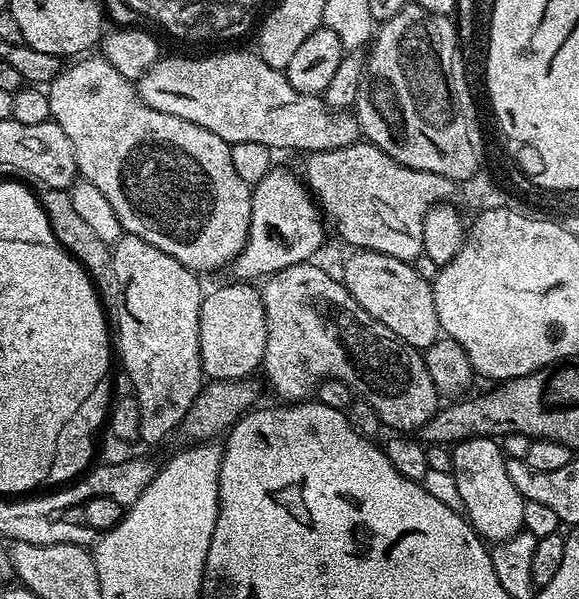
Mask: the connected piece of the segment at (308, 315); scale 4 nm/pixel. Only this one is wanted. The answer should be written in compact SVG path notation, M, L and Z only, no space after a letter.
M309 263L294 264L285 270L273 273L272 276L266 277L261 284L261 295L263 305L265 306L267 318L267 341L265 342L265 354L263 355L263 363L261 365L262 375L267 375L267 380L271 383L271 388L280 396L283 402L303 402L308 399L307 396L315 388L318 380L344 380L349 387L355 391L354 395L360 400L369 402L369 406L373 406L373 410L377 410L377 414L383 419L384 425L388 429L394 430L399 434L415 434L419 428L429 422L429 418L433 418L433 414L438 412L441 407L441 394L437 390L437 386L433 382L433 378L429 378L429 370L423 361L423 352L415 349L414 343L406 344L401 342L401 338L397 338L397 334L393 334L393 330L389 330L385 326L381 326L381 322L377 322L377 318L373 318L373 314L369 314L361 306L357 306L357 302L349 294L349 290L343 285L342 279L335 279L319 270L316 266Z

